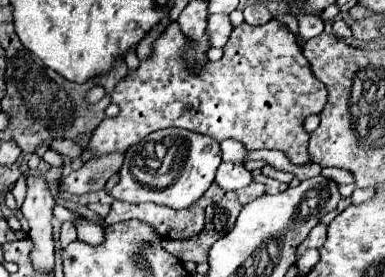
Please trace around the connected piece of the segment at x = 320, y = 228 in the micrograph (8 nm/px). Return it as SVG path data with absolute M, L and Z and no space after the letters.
M318 223L310 233L308 237L304 239L304 243L300 245L300 255L306 251L306 249L320 249L326 241L326 231L328 231L328 225L322 225Z

